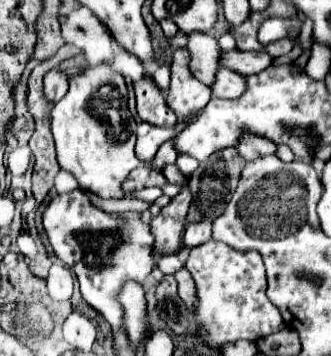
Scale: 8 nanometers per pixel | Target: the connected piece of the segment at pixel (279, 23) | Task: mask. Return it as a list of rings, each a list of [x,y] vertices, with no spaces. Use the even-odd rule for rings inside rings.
[[[269,17],[259,25],[257,39],[265,47],[277,39],[287,37],[291,31],[301,31],[301,21],[299,17]]]

